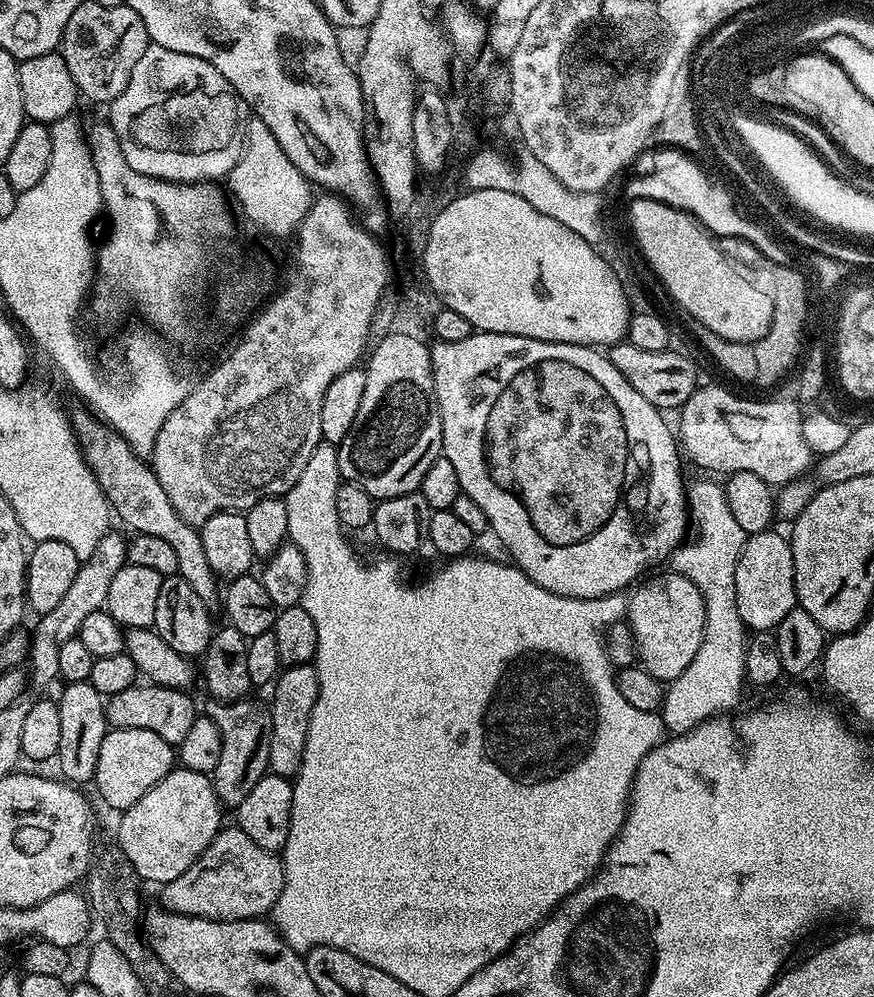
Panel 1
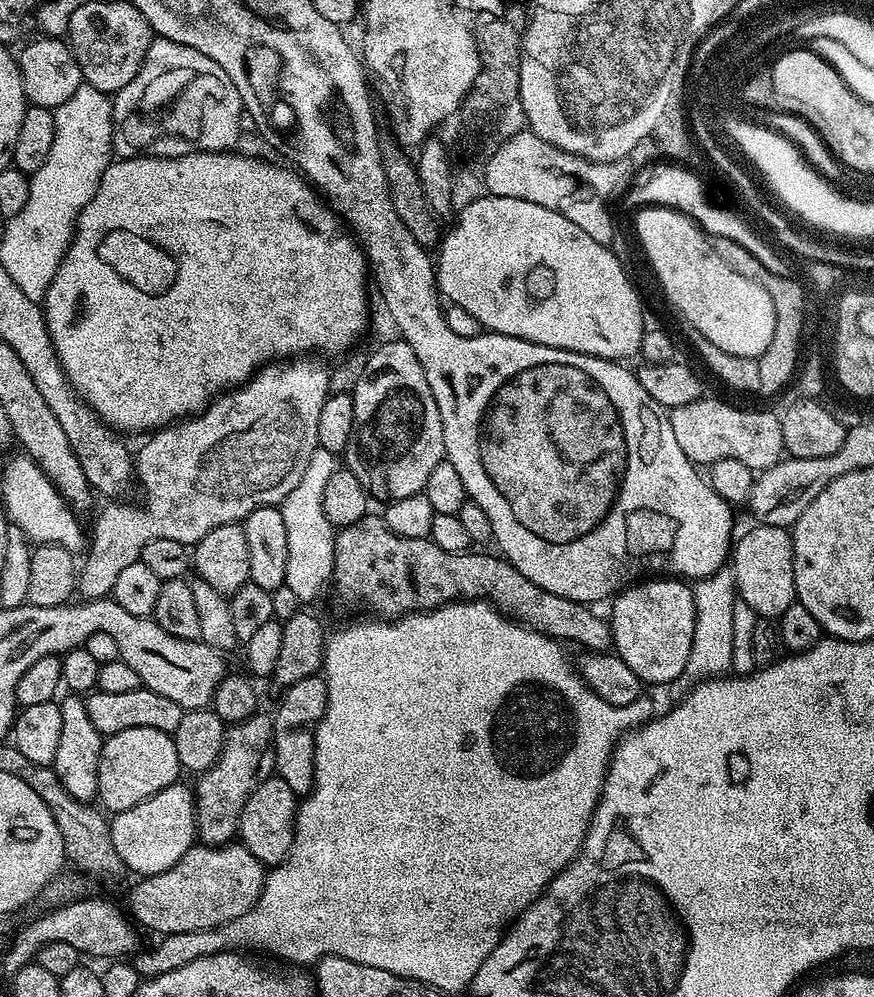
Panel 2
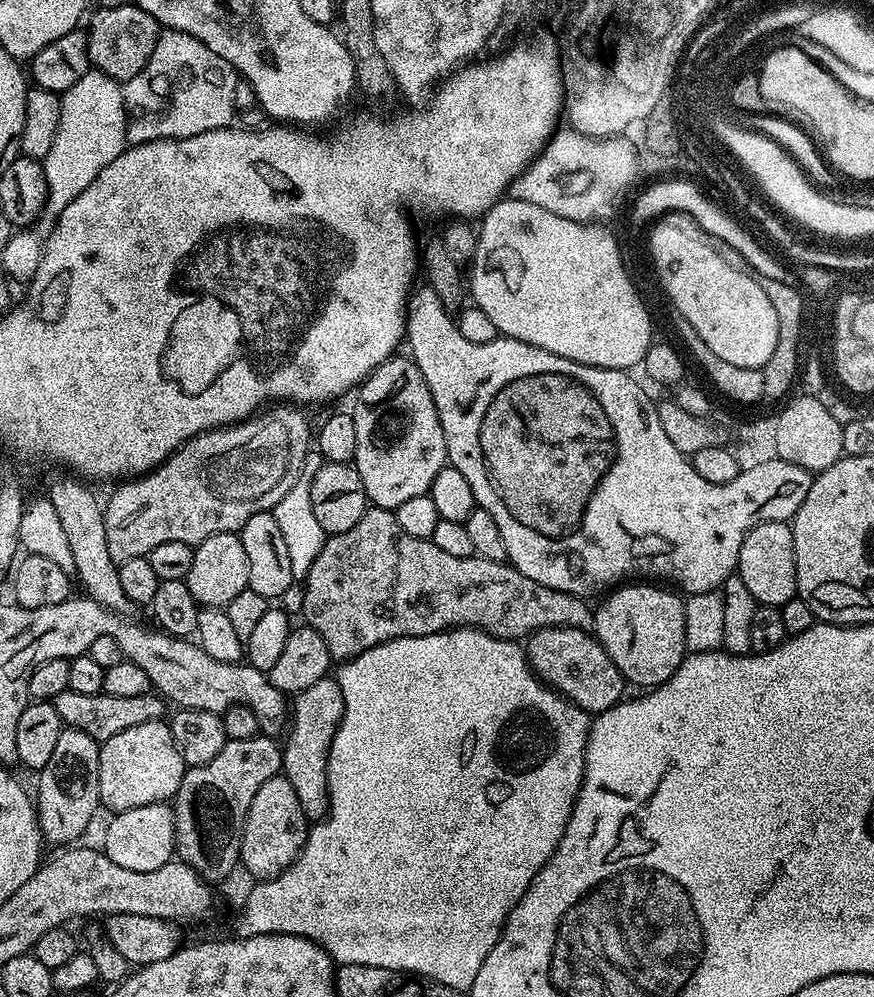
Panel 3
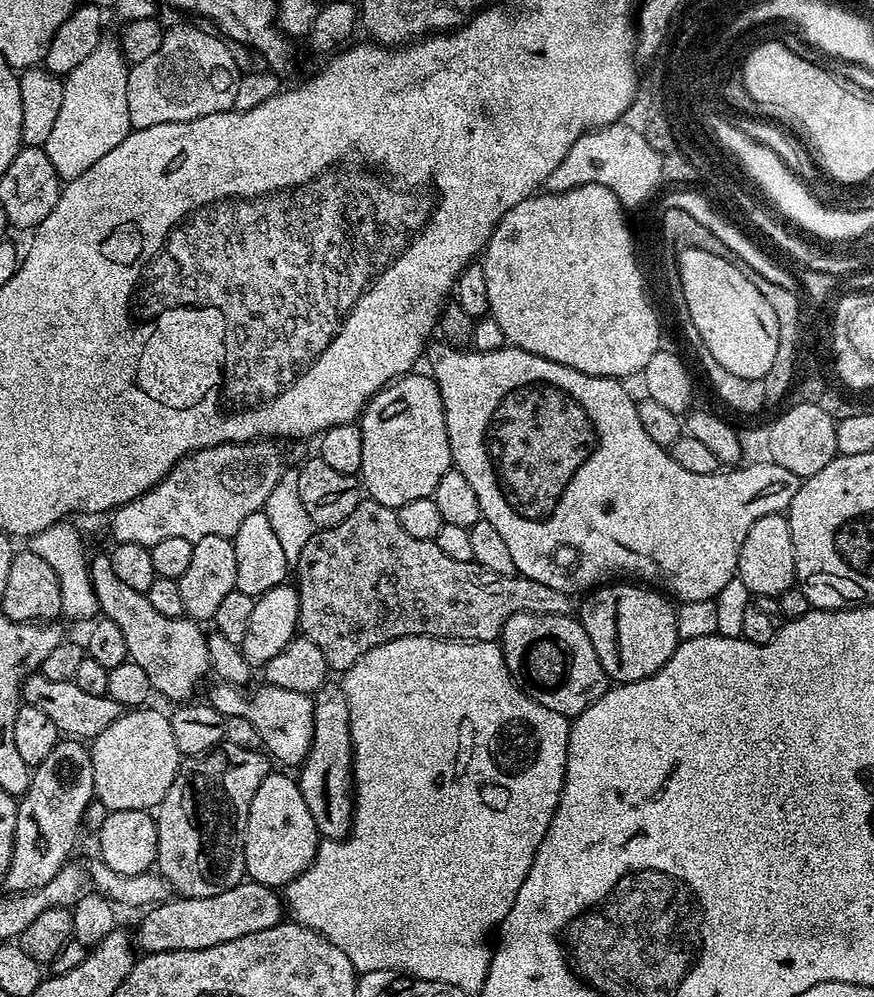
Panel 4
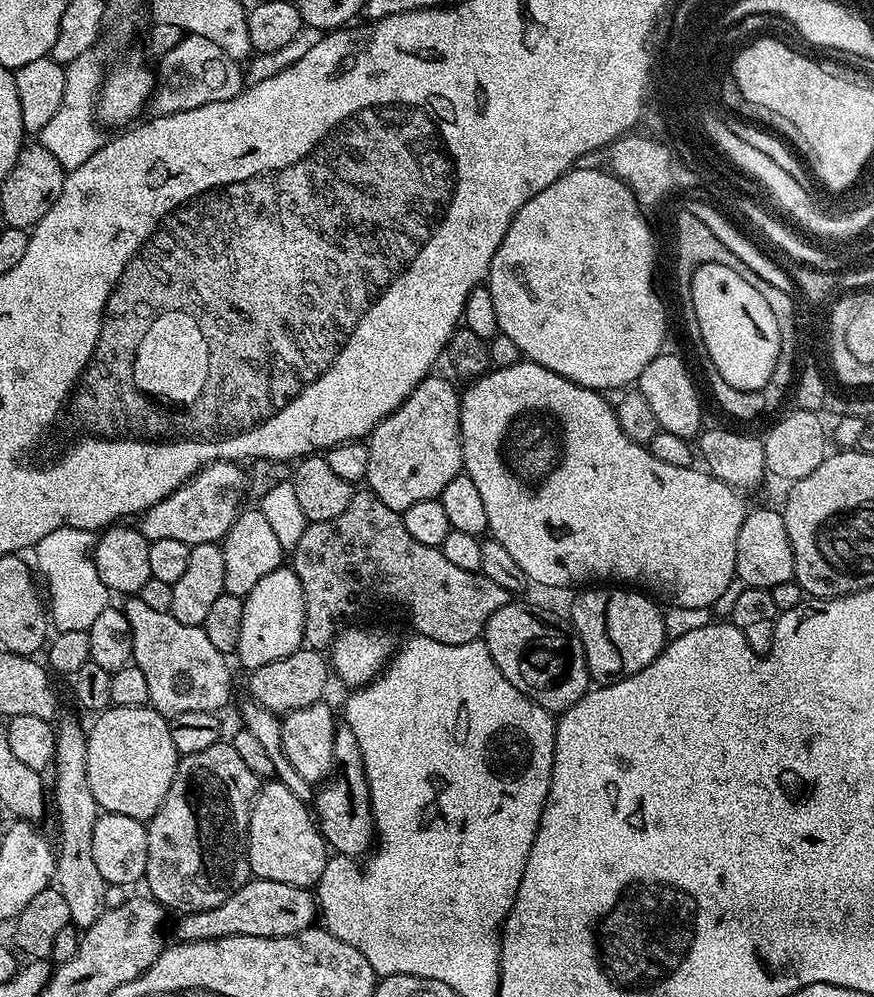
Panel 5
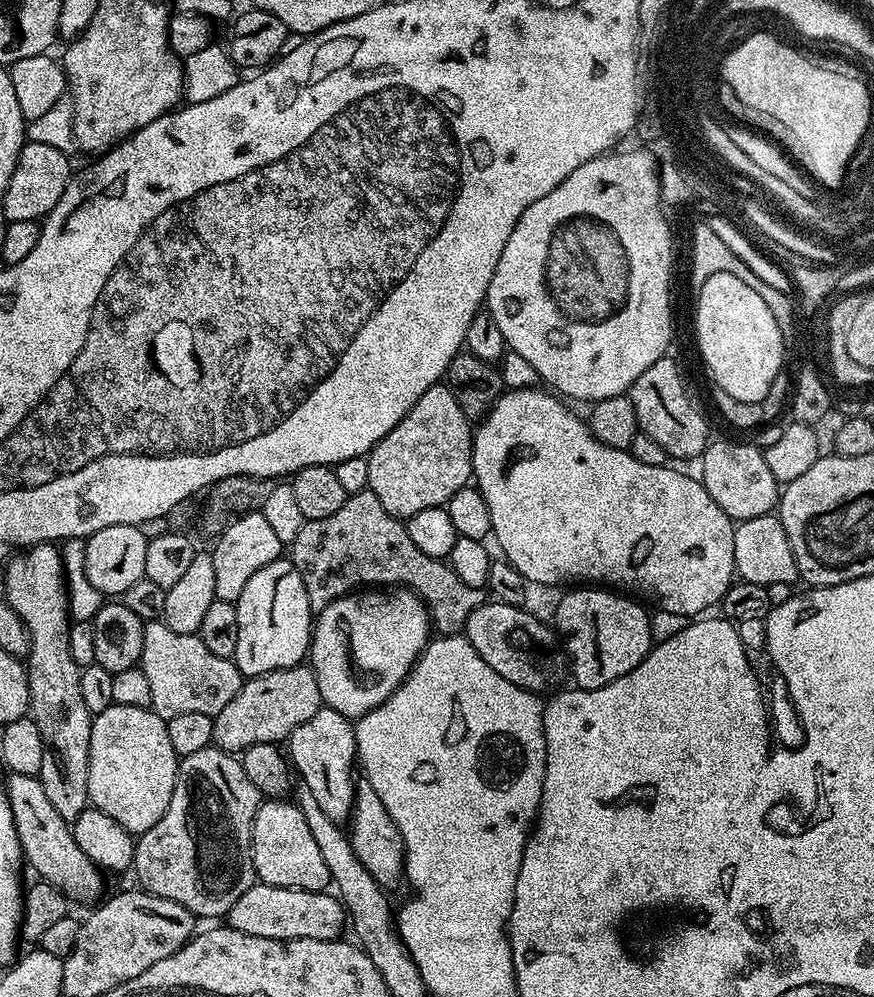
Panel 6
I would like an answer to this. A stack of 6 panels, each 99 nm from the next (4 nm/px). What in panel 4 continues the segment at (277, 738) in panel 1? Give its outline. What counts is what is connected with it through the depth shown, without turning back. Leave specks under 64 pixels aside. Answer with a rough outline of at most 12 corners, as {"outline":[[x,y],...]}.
{"outline":[[339,683],[314,694],[314,738],[298,768],[325,840],[352,831],[350,706]]}

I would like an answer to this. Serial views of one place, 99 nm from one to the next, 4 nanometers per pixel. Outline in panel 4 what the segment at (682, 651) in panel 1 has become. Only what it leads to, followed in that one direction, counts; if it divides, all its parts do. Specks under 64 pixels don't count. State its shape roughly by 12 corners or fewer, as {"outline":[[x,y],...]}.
{"outline":[[655,587],[589,591],[579,622],[609,681],[662,670],[681,641]]}

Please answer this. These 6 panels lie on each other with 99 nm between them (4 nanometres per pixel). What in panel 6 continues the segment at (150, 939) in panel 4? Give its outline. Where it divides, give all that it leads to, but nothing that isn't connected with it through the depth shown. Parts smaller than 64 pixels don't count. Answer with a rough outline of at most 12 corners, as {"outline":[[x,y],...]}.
{"outline":[[259,882],[226,913],[254,938],[338,940],[346,911],[331,891]]}

